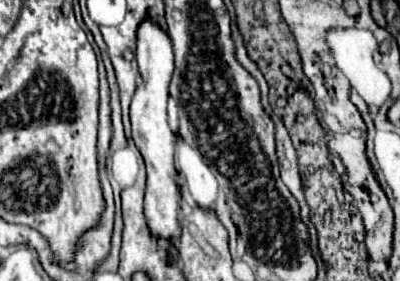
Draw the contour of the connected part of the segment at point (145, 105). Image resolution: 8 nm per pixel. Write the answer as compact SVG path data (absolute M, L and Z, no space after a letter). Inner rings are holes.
M149 16L137 26L137 64L141 70L143 84L137 88L131 102L131 124L133 124L133 142L139 148L145 166L147 166L147 186L145 186L145 216L151 232L161 238L175 242L181 232L179 224L179 200L177 188L173 182L175 164L173 148L175 134L167 124L167 98L169 98L169 80L173 74L173 50L167 32L153 22Z

